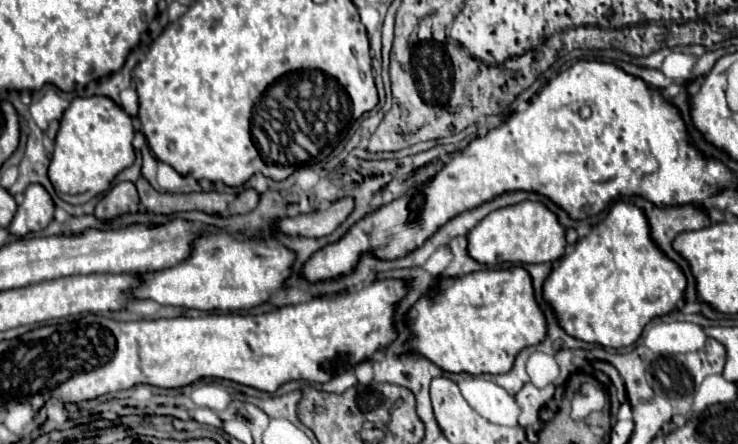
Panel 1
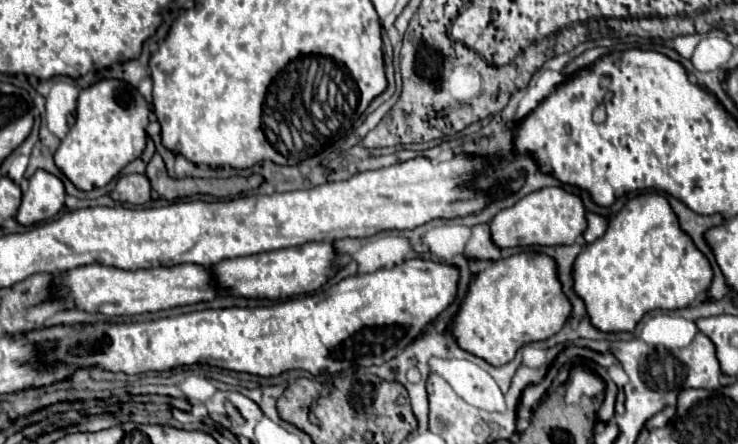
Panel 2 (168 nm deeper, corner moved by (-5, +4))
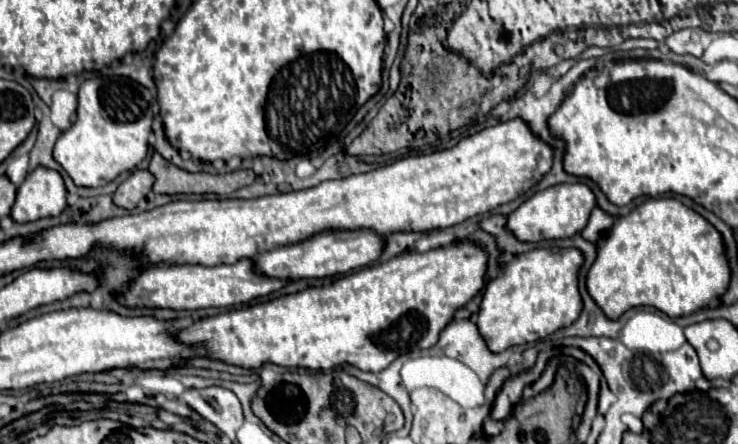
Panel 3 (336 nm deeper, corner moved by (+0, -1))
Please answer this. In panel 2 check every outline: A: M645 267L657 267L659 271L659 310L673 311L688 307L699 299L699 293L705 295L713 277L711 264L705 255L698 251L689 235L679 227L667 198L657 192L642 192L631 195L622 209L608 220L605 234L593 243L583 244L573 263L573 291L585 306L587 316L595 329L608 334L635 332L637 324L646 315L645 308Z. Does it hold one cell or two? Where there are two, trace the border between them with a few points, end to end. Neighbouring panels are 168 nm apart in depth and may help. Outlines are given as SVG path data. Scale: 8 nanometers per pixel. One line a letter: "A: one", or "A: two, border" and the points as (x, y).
A: one

